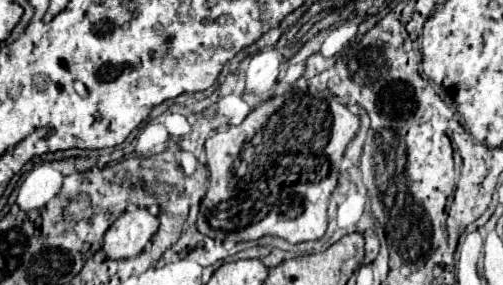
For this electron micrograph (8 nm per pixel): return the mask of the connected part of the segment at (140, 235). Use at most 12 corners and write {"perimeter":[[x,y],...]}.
{"perimeter":[[127,210],[105,232],[113,260],[143,252],[159,218]]}

